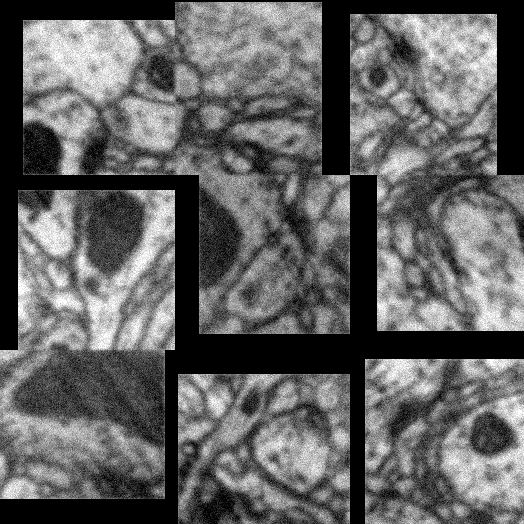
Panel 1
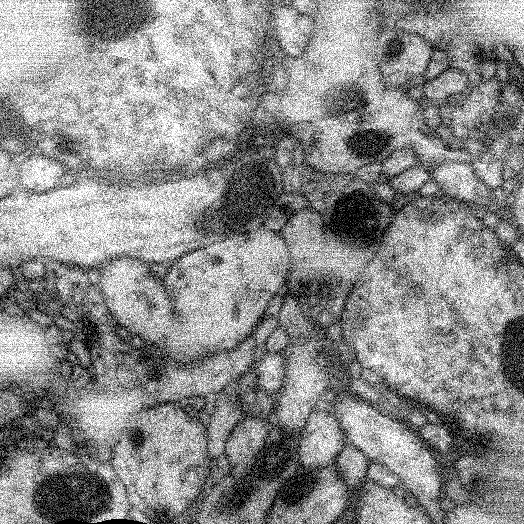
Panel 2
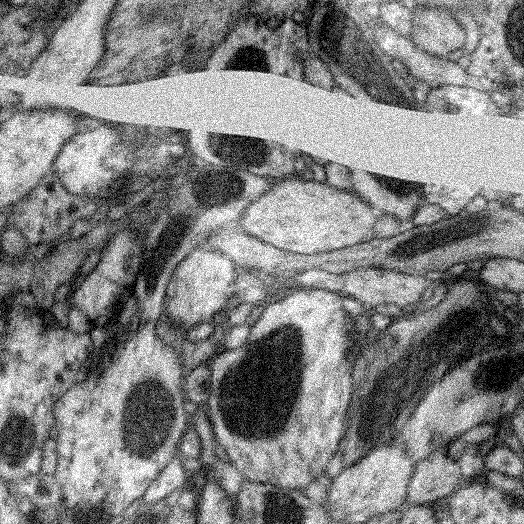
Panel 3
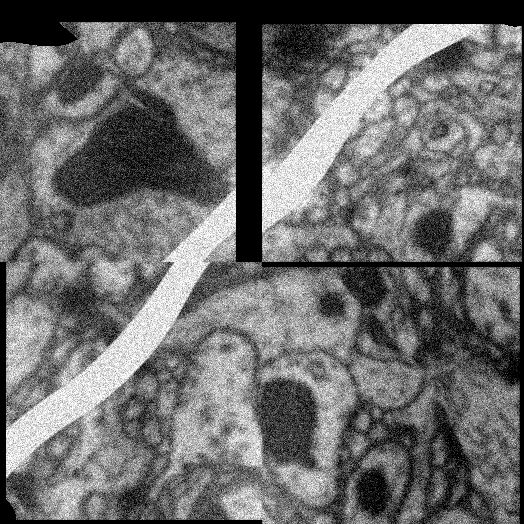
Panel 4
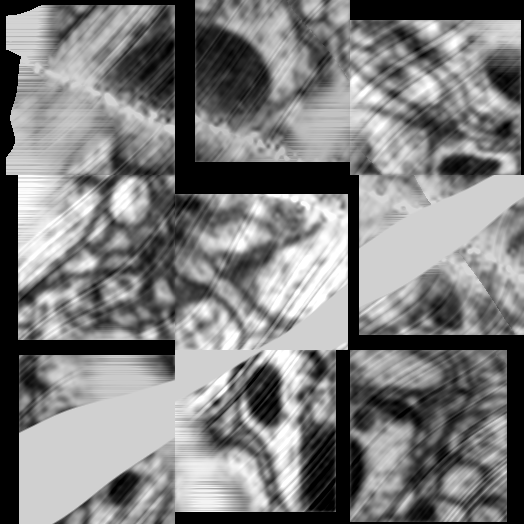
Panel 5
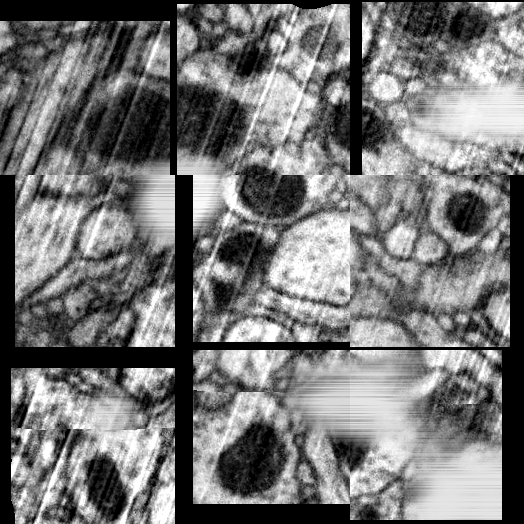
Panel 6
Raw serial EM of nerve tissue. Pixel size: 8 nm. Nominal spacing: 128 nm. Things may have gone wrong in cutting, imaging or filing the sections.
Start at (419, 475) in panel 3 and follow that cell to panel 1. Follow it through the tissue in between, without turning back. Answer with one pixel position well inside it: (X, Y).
(214, 118)

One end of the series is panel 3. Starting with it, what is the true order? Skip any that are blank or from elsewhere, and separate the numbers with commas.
3, 6, 5, 1, 4, 2

